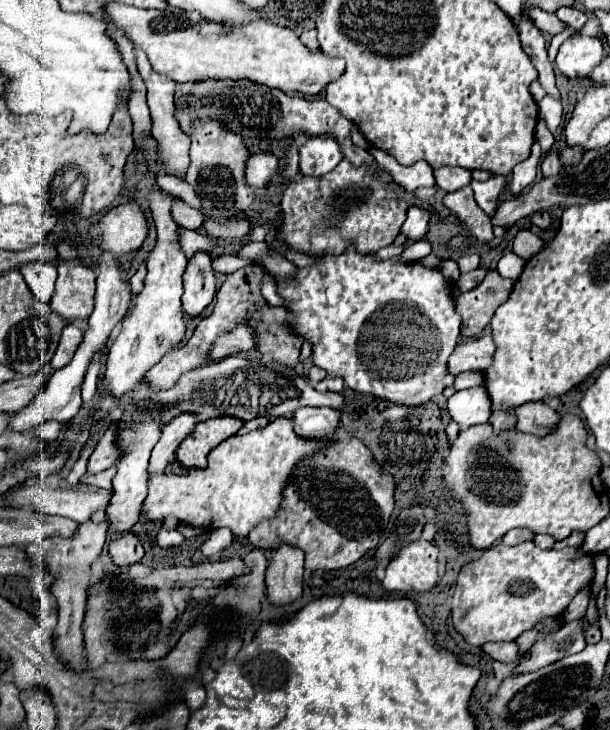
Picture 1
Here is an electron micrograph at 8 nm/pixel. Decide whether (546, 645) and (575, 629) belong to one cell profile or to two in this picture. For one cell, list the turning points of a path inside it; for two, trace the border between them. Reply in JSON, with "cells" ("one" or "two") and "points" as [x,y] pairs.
{"cells":"one","points":[[559,637]]}

